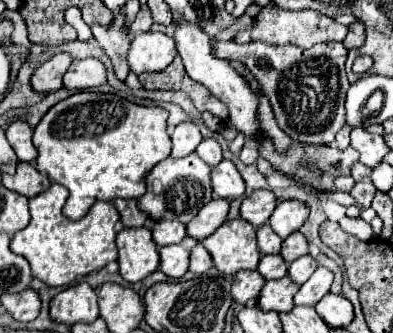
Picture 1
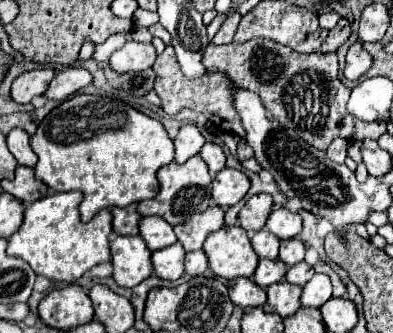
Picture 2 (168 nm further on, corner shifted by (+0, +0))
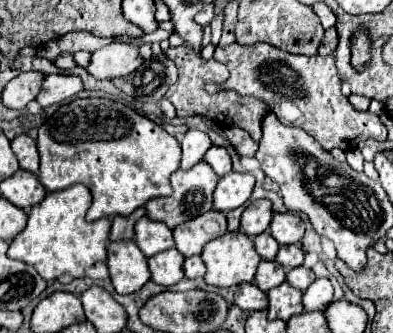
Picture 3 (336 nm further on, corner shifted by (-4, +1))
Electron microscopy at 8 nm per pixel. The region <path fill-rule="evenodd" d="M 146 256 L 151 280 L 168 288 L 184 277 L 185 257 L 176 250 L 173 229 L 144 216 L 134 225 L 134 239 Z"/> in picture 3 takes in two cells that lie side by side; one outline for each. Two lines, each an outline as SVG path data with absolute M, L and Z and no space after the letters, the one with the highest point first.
M148 216L136 221L133 241L146 258L153 257L166 249L175 248L173 229L169 229L165 223L151 221Z
M176 248L166 249L153 257L147 258L151 280L168 288L184 277L185 257Z

